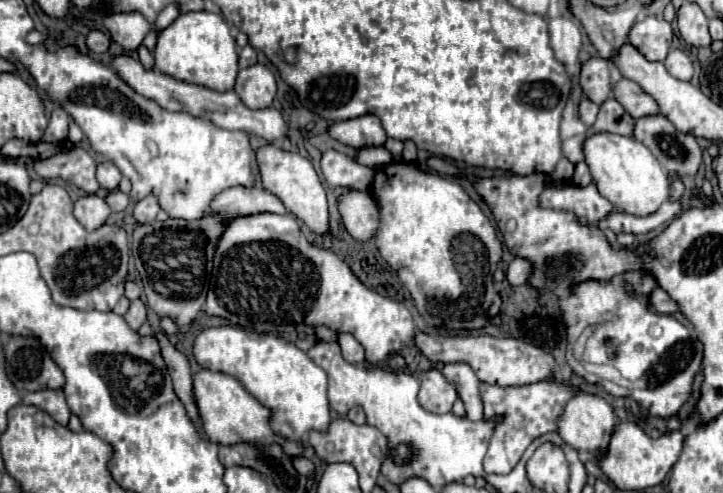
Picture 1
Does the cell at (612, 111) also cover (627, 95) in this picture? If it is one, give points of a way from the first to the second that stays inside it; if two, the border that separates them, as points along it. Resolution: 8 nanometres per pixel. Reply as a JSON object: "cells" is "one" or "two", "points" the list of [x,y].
{"cells":"two","points":[[611,96],[616,101],[619,101],[619,104],[623,106],[625,112],[627,112],[627,114],[630,114],[634,119]]}

